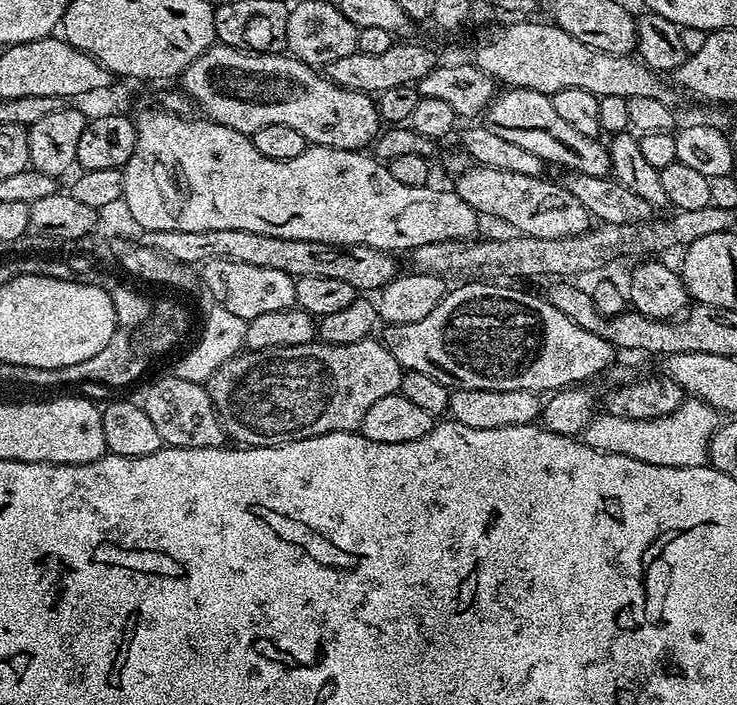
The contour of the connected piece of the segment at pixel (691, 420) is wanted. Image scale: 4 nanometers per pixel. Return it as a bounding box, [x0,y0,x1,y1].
[582,398,718,468]

